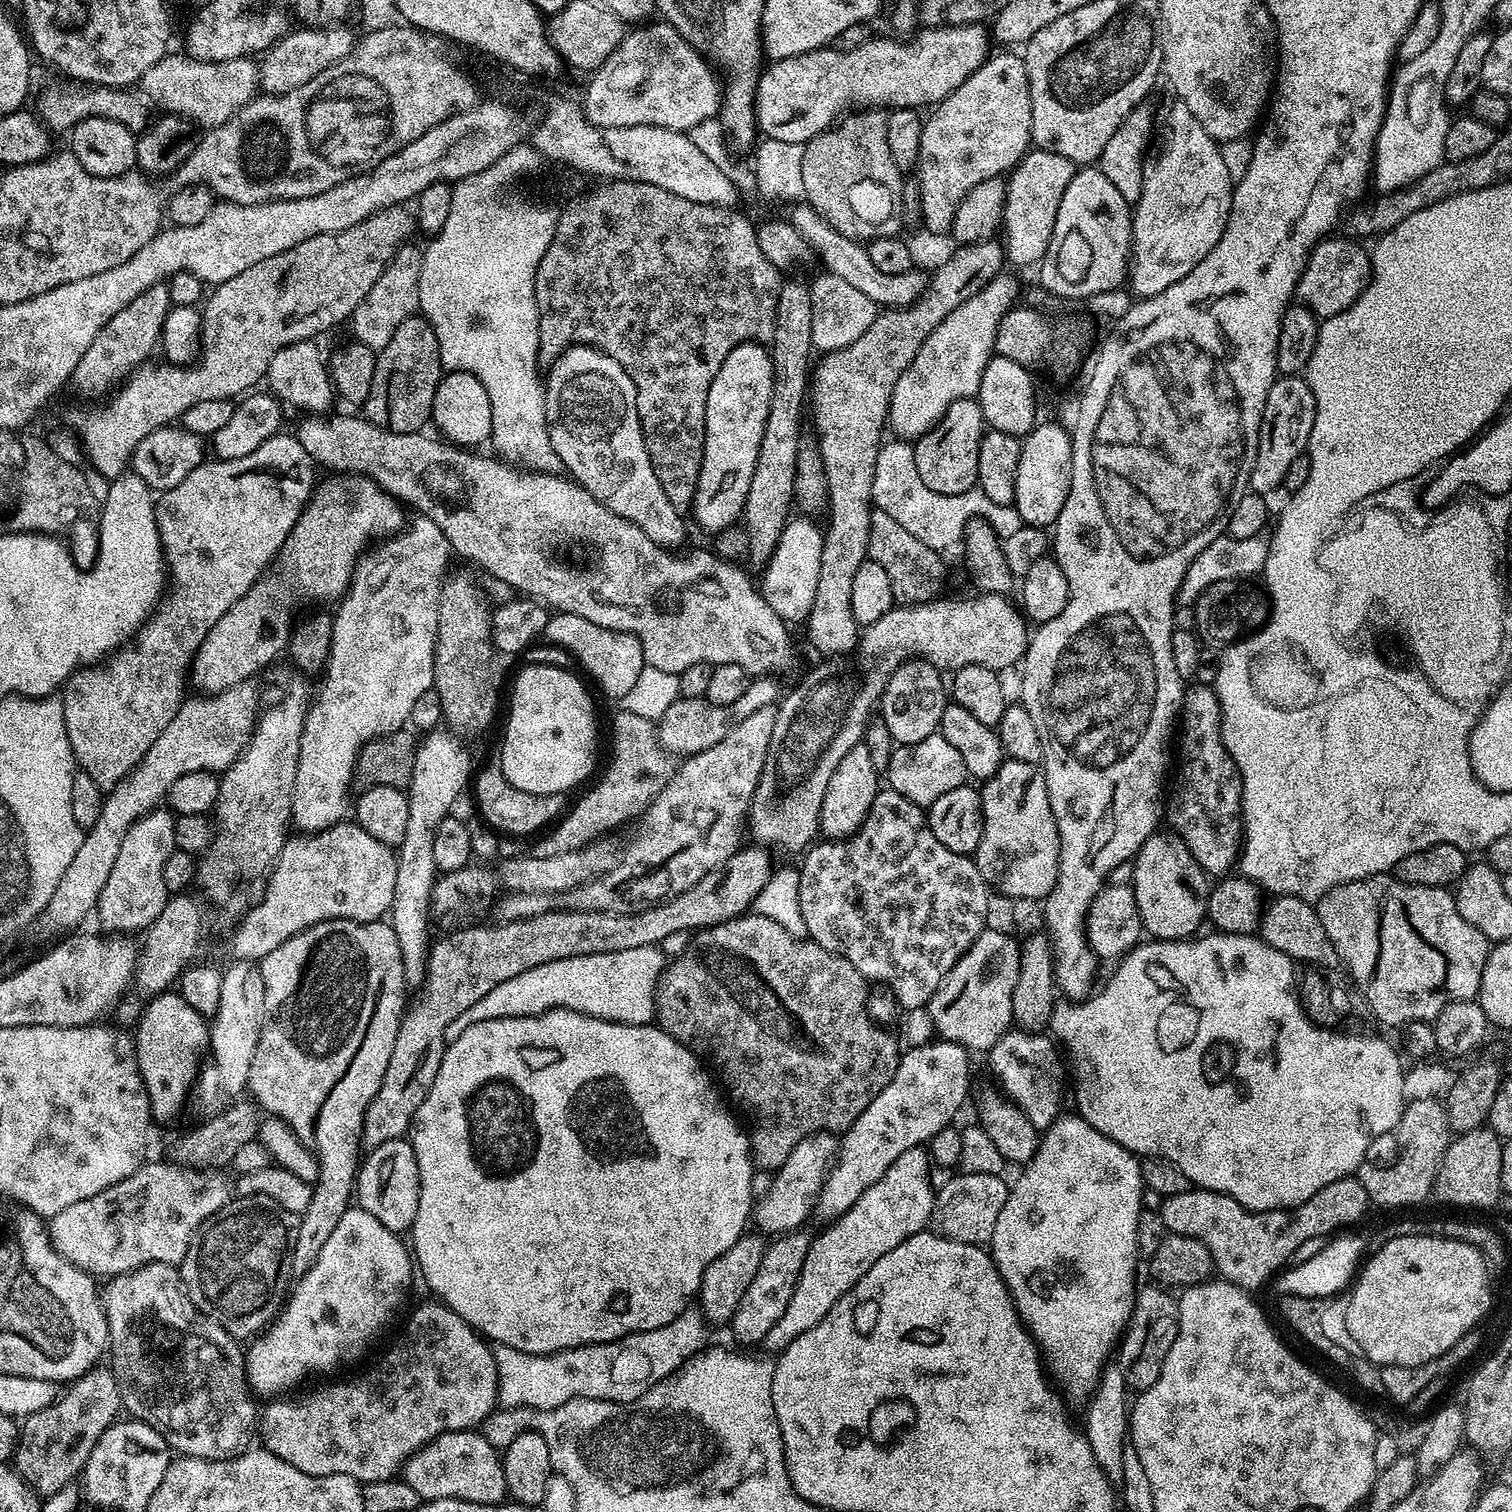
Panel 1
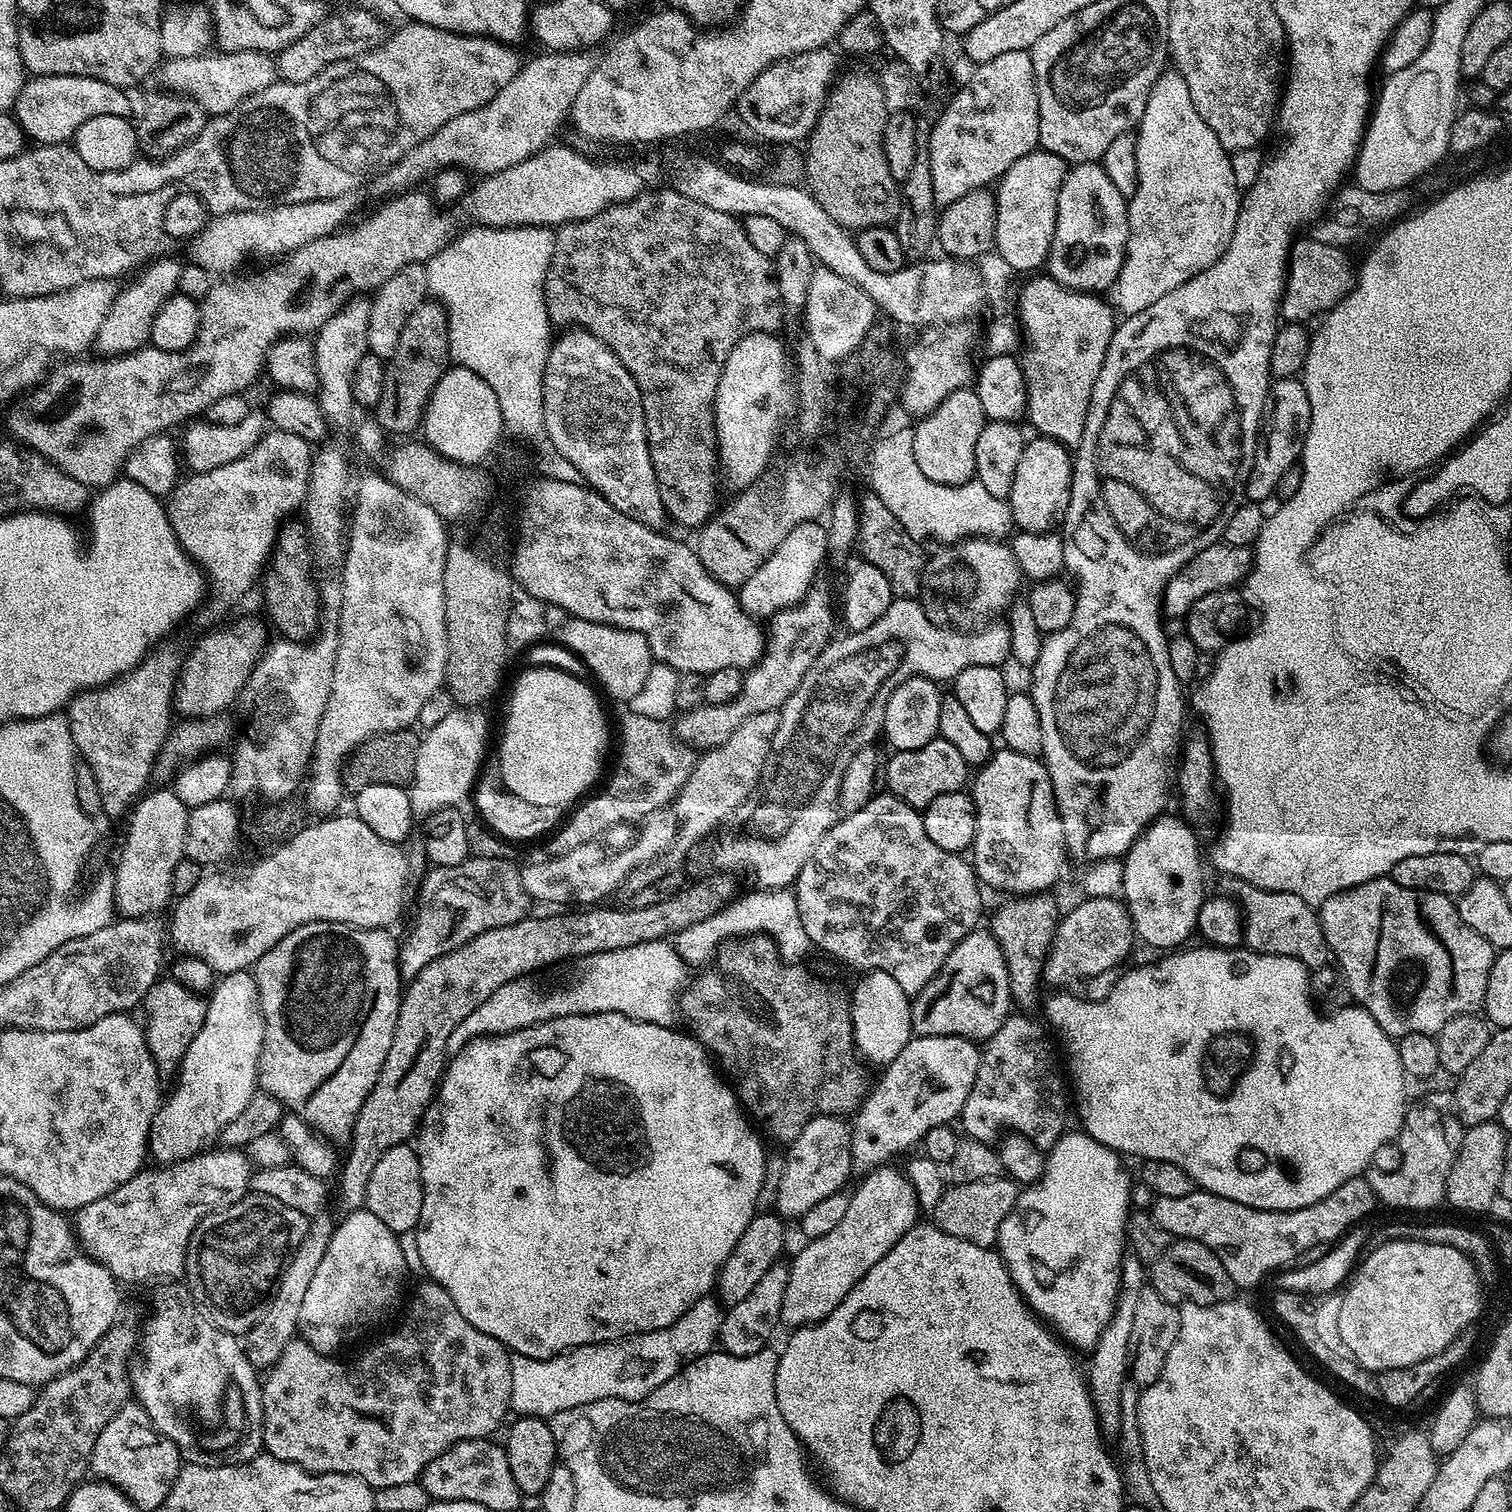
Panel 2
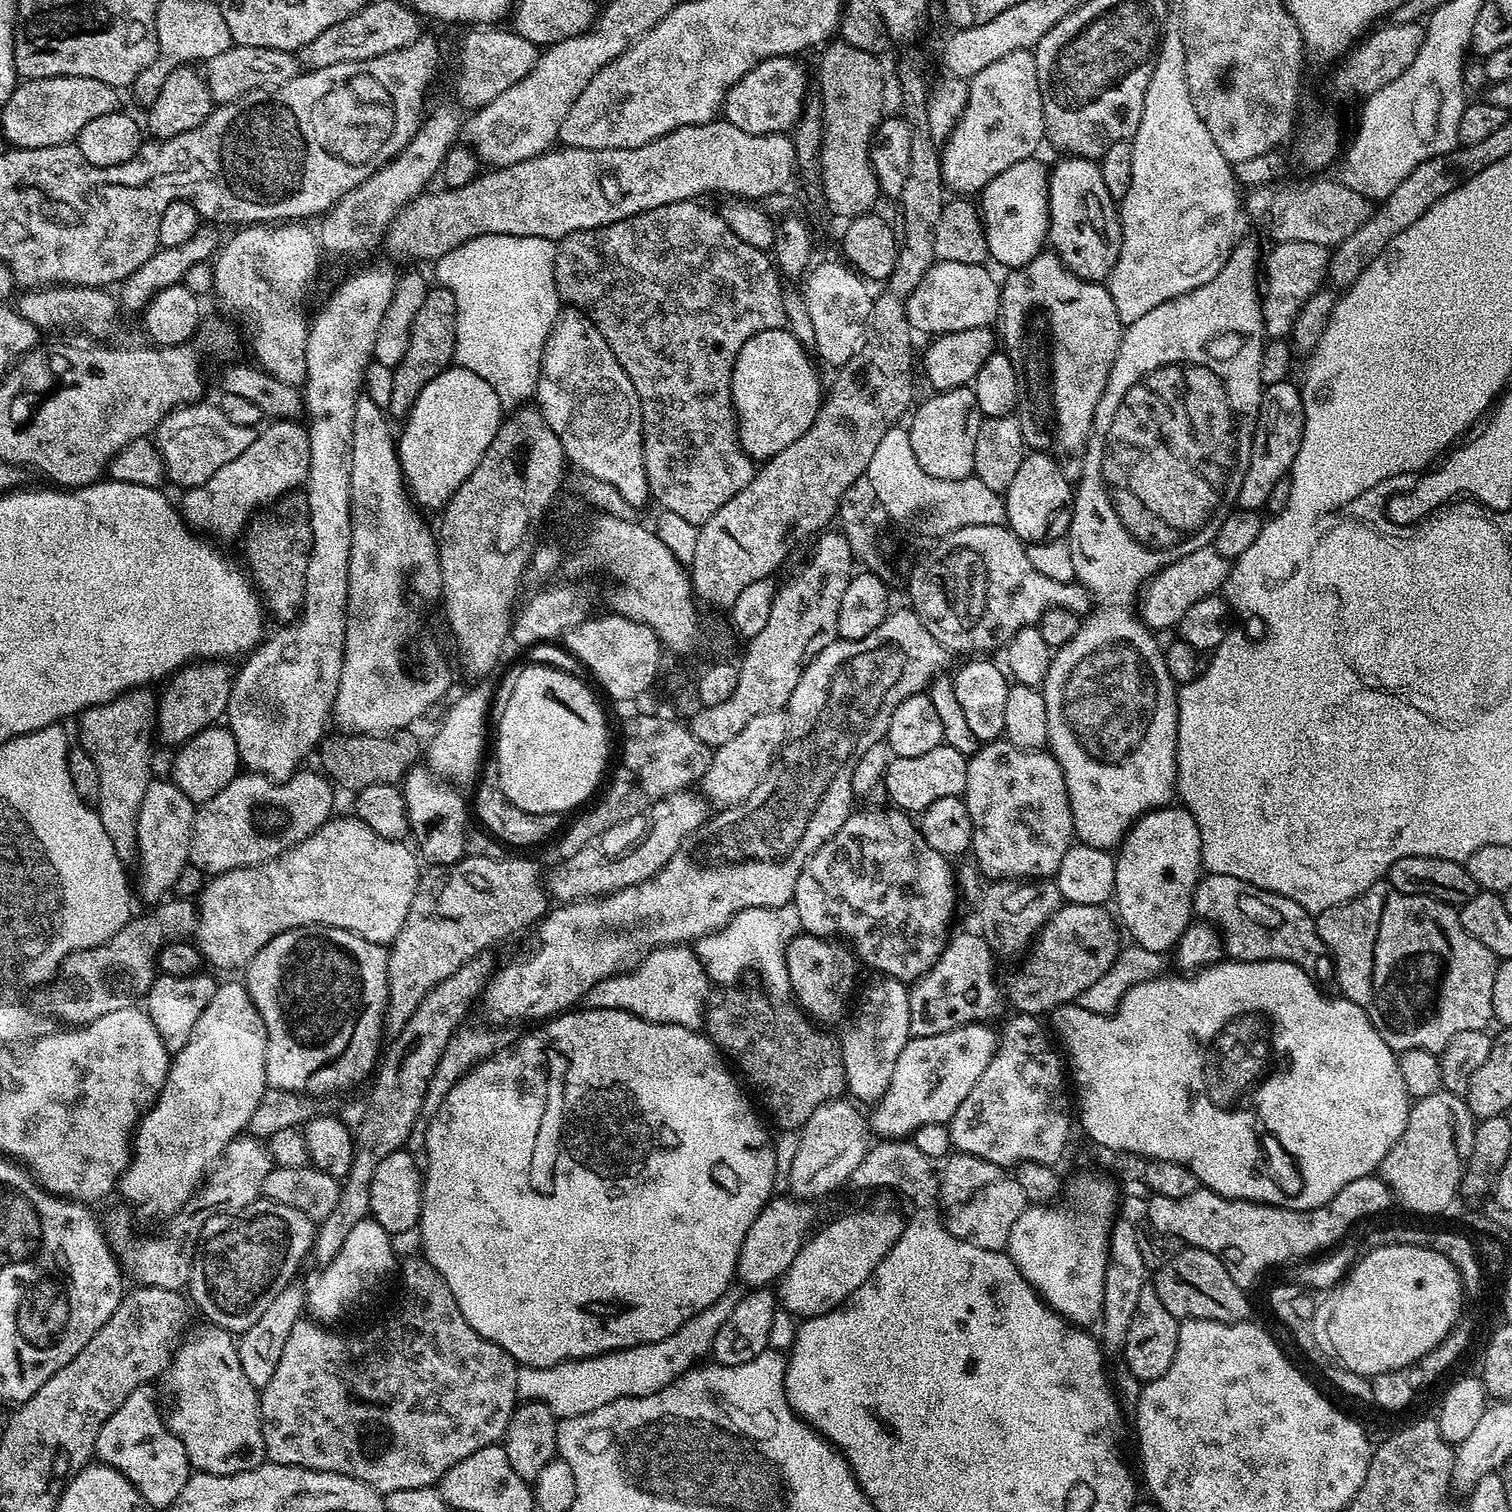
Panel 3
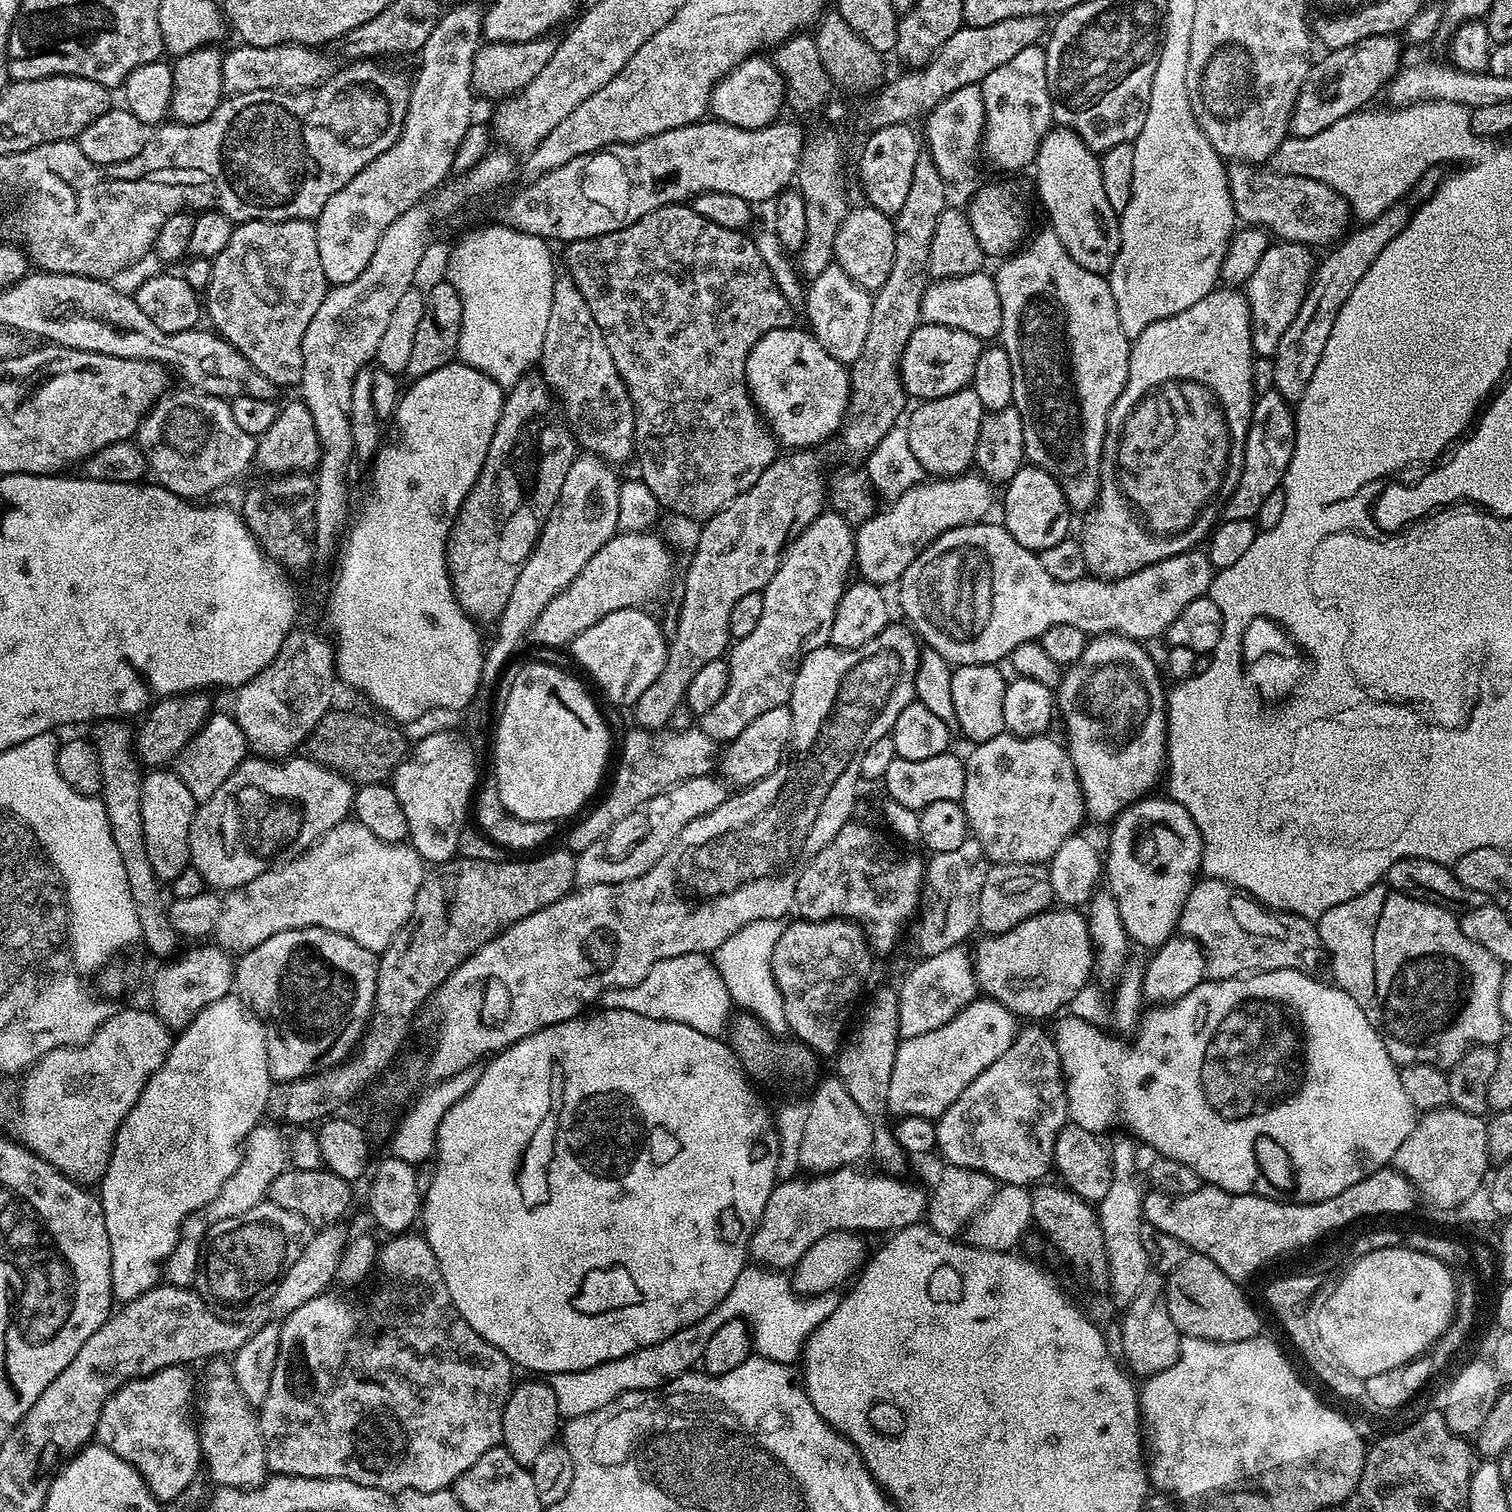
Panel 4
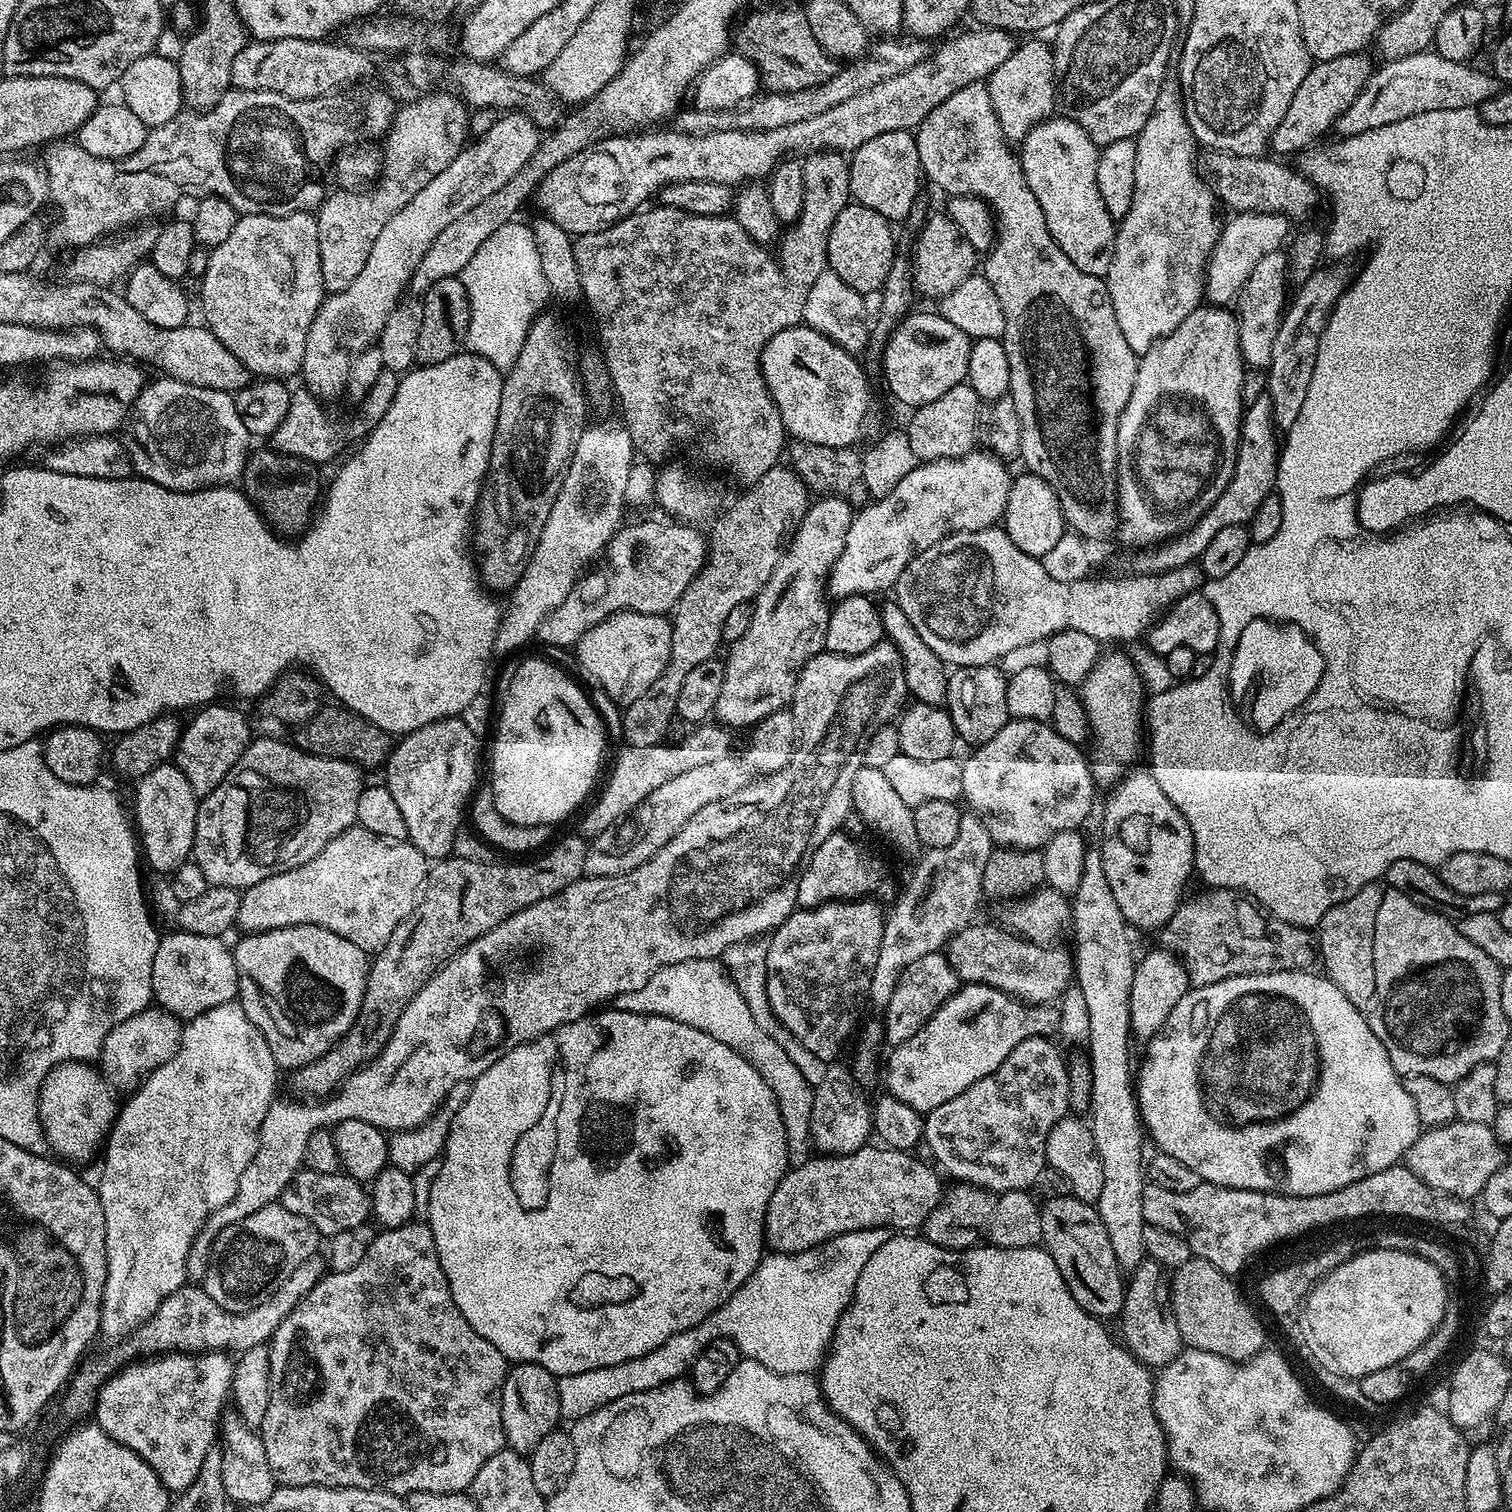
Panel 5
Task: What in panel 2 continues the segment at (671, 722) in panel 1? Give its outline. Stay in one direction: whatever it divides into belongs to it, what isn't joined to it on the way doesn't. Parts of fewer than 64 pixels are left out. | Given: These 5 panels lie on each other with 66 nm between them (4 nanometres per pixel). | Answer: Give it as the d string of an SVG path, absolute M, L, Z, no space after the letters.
M816 582L804 597L789 608L782 609L771 617L766 628L766 643L760 661L744 672L742 690L738 698L725 704L701 704L700 707L681 711L674 720L676 739L695 750L707 750L722 746L750 714L775 712L798 690L802 678L814 666L818 654L833 639L832 616L834 620L834 596L828 593L826 585Z

